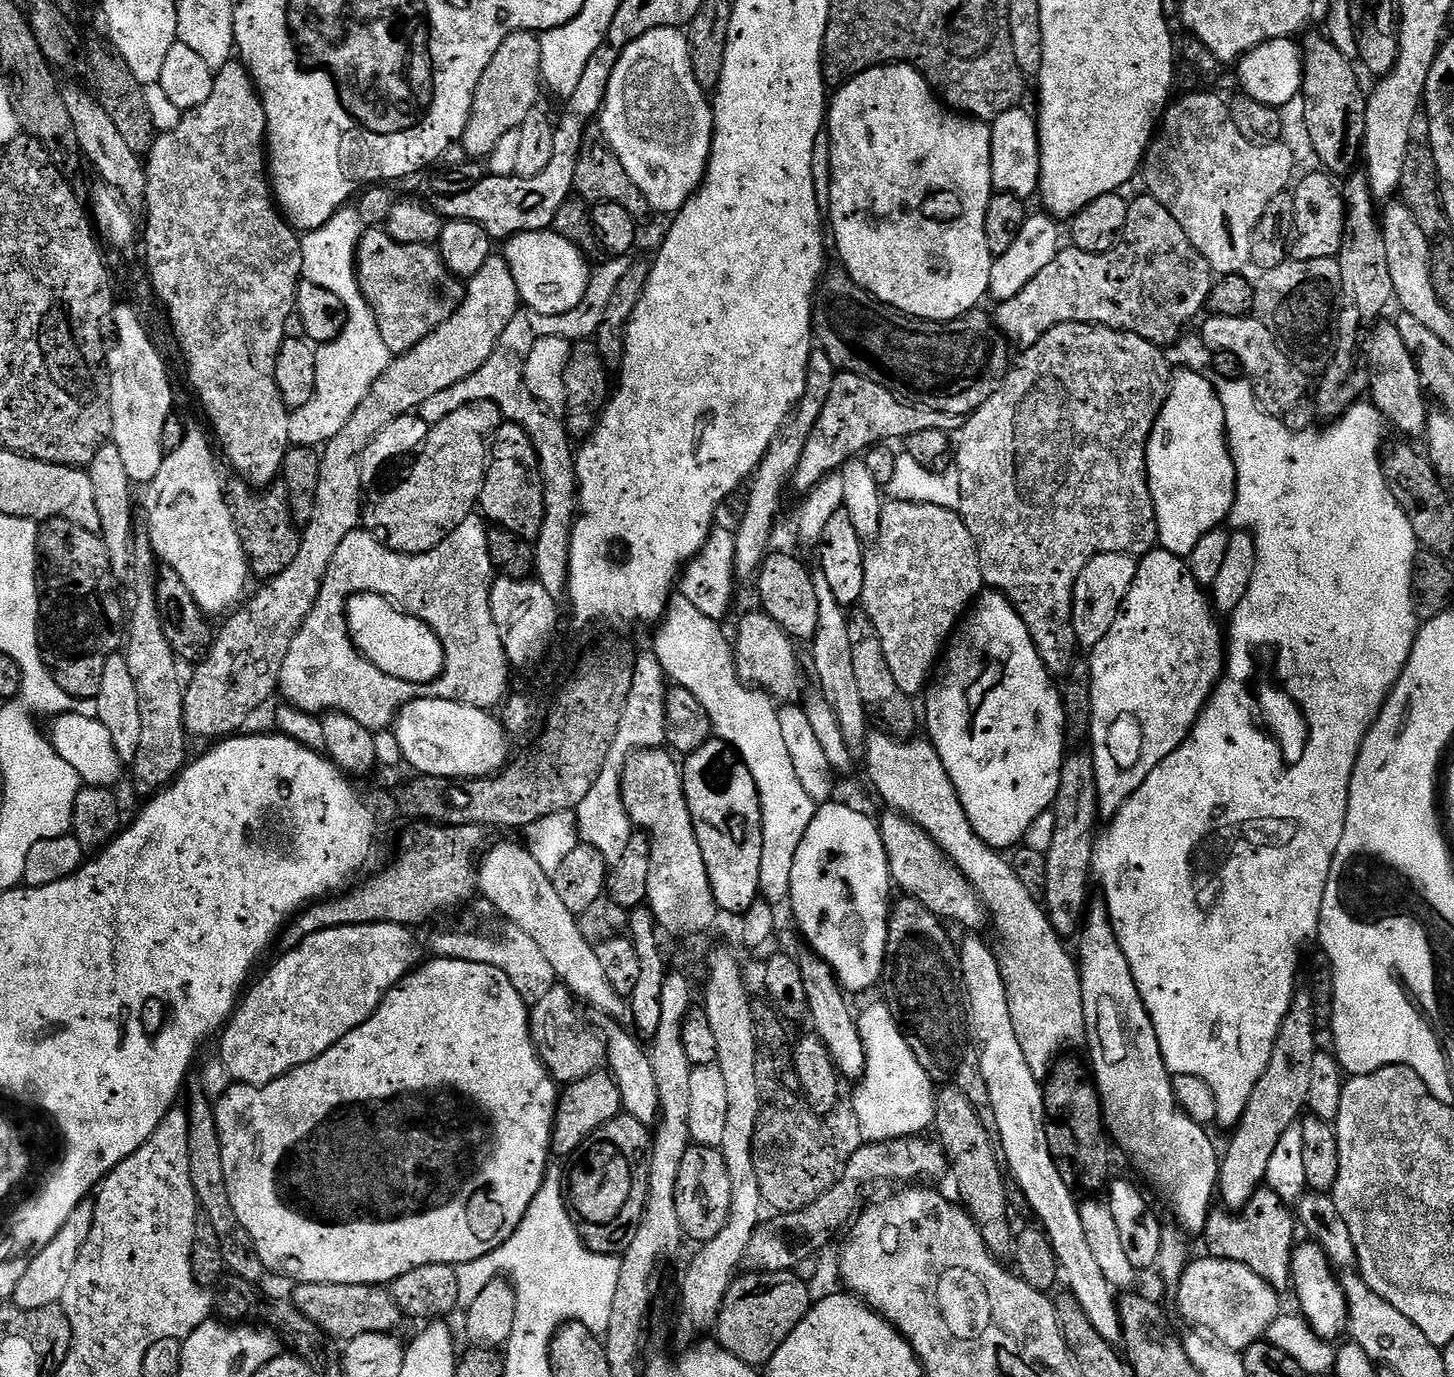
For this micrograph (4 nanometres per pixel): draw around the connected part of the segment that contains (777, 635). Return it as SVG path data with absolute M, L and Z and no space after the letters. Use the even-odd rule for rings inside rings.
M763 610L755 611L741 618L736 640L734 636L736 675L749 685L759 686L777 701L795 701L804 684L800 677L800 660L796 657L797 645L787 632L780 629L778 622L771 620Z

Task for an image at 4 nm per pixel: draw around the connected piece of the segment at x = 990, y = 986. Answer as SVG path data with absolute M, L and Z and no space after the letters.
M979 935L969 936L972 937L958 948L960 969L964 975L966 1011L971 1035L978 1045L982 1078L986 1078L986 1090L990 1090L990 1110L996 1119L998 1148L1003 1163L1011 1179L1013 1176L1017 1186L1024 1191L1033 1214L1040 1219L1039 1227L1052 1244L1063 1283L1064 1280L1068 1283L1067 1291L1078 1298L1078 1306L1086 1310L1086 1318L1090 1318L1098 1334L1102 1334L1106 1342L1119 1345L1122 1340L1122 1322L1118 1296L1112 1284L1106 1282L1106 1274L1102 1274L1094 1253L1090 1251L1086 1233L1082 1230L1080 1204L1072 1197L1064 1181L1065 1173L1060 1172L1051 1157L1050 1142L1044 1129L1044 1090L1041 1081L1030 1074L1030 1066L1026 1066L1026 1058L1022 1055L1022 1046L1018 1046L1014 1022L1010 1022L1010 1002L997 953L991 952L976 937Z

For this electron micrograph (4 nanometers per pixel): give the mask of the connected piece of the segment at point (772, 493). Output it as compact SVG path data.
M813 350L810 354L810 362L806 370L806 390L802 398L792 409L792 415L788 421L780 427L780 432L770 442L770 450L762 458L762 462L756 468L756 474L750 481L747 489L748 501L744 504L744 513L740 516L740 529L735 529L736 567L735 579L751 581L759 573L760 565L764 557L769 555L772 544L772 531L776 528L776 515L780 512L780 499L784 491L789 491L792 477L795 476L798 466L802 462L802 454L810 442L810 436L814 434L814 428L818 422L826 402L830 398L830 390L834 386L834 378L838 369L832 365L830 358L823 350Z

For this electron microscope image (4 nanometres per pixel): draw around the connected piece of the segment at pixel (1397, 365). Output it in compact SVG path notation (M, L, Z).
M1381 322L1368 337L1368 365L1370 366L1371 403L1400 432L1408 436L1423 437L1428 430L1428 414L1430 404L1424 401L1426 389L1420 382L1420 371L1416 368L1416 360L1406 350L1406 342L1402 342L1402 334L1398 334L1395 323Z

